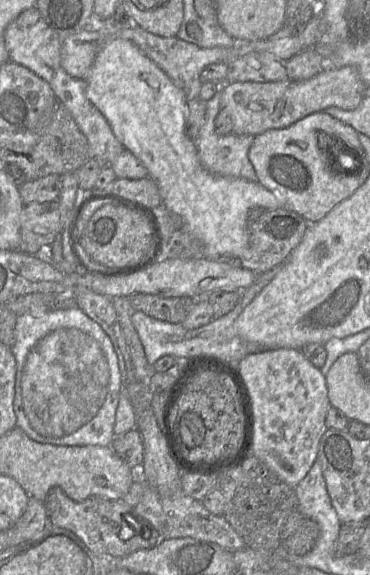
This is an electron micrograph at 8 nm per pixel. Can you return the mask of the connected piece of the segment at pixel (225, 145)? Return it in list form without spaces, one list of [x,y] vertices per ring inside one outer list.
[[[223,86],[206,102],[207,121],[194,141],[198,149],[200,161],[204,168],[213,174],[257,181],[255,169],[248,157],[249,149],[255,136],[237,135],[234,133],[219,135],[216,133],[215,119],[221,110],[222,89]]]

